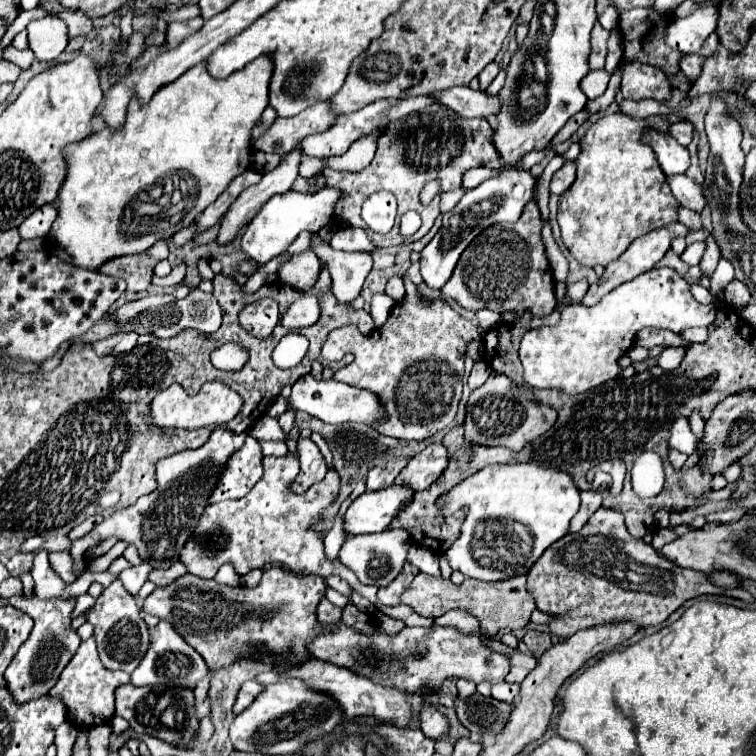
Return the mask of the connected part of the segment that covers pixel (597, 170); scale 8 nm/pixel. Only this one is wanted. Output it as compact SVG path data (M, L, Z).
M620 113L600 118L580 138L582 152L576 158L578 174L574 184L560 196L558 224L562 232L562 242L582 266L588 266L588 268L594 268L596 264L606 266L608 262L614 262L616 258L620 258L624 250L630 246L630 242L636 240L638 236L644 236L650 230L656 230L668 222L678 220L678 212L676 212L678 202L672 196L670 186L666 184L666 176L660 170L660 164L656 162L652 148L640 142L642 128L658 128L658 130L664 130L664 134L670 134L669 127L670 123L663 115L652 115L640 119Z

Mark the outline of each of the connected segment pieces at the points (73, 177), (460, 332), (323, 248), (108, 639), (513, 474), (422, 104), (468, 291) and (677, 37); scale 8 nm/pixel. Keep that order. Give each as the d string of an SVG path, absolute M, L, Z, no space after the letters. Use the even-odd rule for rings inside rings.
M264 54L250 62L244 70L236 70L224 80L212 78L204 64L206 60L186 70L174 82L160 86L144 106L138 102L138 98L132 96L126 122L120 130L110 130L104 126L100 132L94 132L88 138L66 146L64 156L68 158L68 178L64 180L64 186L58 194L58 218L52 224L50 238L68 254L72 254L72 264L98 270L98 266L108 258L148 250L156 240L170 238L174 232L192 224L196 216L206 206L210 206L238 174L250 168L250 130L256 126L258 118L268 106L268 84L272 78L274 62L268 58L268 54ZM176 170L188 170L198 184L198 200L194 208L190 212L172 214L156 202L144 202L144 198L148 200L156 180Z
M404 278L406 296L390 310L384 326L364 336L354 326L334 330L324 348L326 360L340 360L346 352L354 354L354 362L334 374L334 380L356 388L372 390L380 396L388 410L388 422L374 426L380 434L404 440L426 440L454 422L462 396L464 350L472 340L480 340L478 326L462 318L446 300L430 306L416 304L416 286Z
M312 234L312 250L322 262L326 262L330 270L334 296L340 302L354 300L360 294L368 272L372 270L372 254L332 250L330 244L324 242L318 234Z
M116 578L108 588L104 588L96 604L86 610L86 622L94 626L94 638L98 642L102 664L108 670L124 670L128 674L134 672L134 668L148 652L150 638L148 638L148 626L140 616L136 598L122 586L120 578Z
M537 462L488 464L476 474L458 482L450 492L456 496L464 496L470 512L462 524L460 538L446 550L444 556L448 558L452 570L458 570L468 578L484 576L478 578L484 582L510 580L514 576L528 574L528 570L544 554L544 550L558 538L568 534L570 520L576 516L580 508L580 490L574 486L572 476L560 472L557 467L538 465Z
M416 96L416 98L404 98L404 100L386 98L386 100L372 102L372 104L364 106L362 110L338 116L338 120L336 120L336 124L332 128L328 128L322 134L314 134L314 136L304 138L300 142L300 148L302 148L304 154L316 156L316 158L322 158L322 156L340 156L340 154L344 154L350 148L350 144L354 140L358 140L362 136L370 136L370 134L384 134L390 124L394 124L394 122L398 122L398 120L402 120L402 118L414 114L414 112L422 112L422 110L426 110L432 104L438 104L438 100L434 96Z
M534 200L524 206L524 212L514 224L494 224L478 234L470 246L462 252L452 278L440 290L442 298L452 298L466 310L494 310L518 312L532 310L536 318L546 318L556 310L556 298L552 290L550 264L542 244L540 210Z
M700 8L694 14L690 14L688 18L672 18L672 26L668 28L668 44L684 54L688 52L696 52L702 48L704 40L716 30L716 8Z

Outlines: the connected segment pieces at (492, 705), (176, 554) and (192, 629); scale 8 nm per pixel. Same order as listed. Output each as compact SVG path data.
M474 694L468 700L456 700L456 714L460 722L474 736L498 736L508 724L512 704L500 702L490 696Z
M222 426L222 428L216 428L212 432L210 440L200 446L198 450L184 450L184 452L178 452L174 456L160 460L156 466L158 488L154 492L138 498L136 504L132 504L124 510L116 510L110 518L106 518L102 524L98 524L90 534L86 534L84 538L74 542L70 552L77 577L87 570L83 559L84 552L88 548L98 546L100 542L104 542L108 538L118 538L118 540L136 544L140 558L144 562L148 562L152 568L166 570L174 562L178 562L182 548L192 538L202 512L208 508L208 498L212 496L212 490L222 476L222 470L226 468L230 456L244 446L246 436L248 436L248 432L236 434Z
M280 566L266 570L260 584L254 588L232 588L218 584L214 578L206 580L184 574L166 586L156 586L144 600L142 610L160 620L168 620L178 634L198 650L212 672L228 668L242 658L254 658L266 666L278 666L278 672L288 672L302 660L310 660L306 646L324 632L316 616L324 590L322 576L298 576Z

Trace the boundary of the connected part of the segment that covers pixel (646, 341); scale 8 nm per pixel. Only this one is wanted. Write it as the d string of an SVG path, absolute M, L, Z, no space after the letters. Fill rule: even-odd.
M645 328L638 332L635 340L636 345L650 349L654 346L683 346L691 343L684 340L680 335L669 330Z

